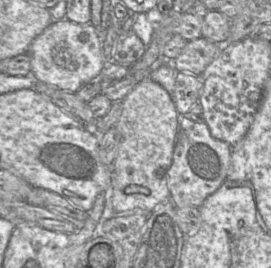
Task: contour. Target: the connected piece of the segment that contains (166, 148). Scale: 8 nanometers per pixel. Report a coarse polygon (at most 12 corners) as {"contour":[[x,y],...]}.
{"contour":[[149,77],[122,100],[116,213],[170,200],[179,114]]}

